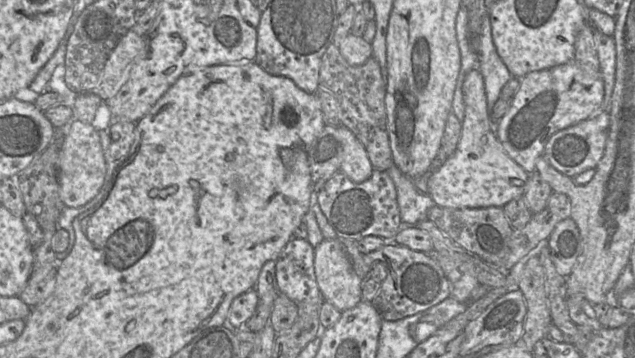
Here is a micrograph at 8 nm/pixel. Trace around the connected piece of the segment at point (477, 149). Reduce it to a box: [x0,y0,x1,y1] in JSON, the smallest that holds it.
[427,68,529,208]

